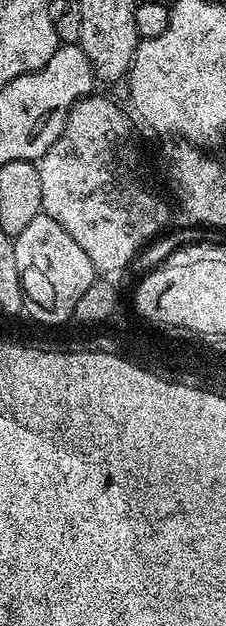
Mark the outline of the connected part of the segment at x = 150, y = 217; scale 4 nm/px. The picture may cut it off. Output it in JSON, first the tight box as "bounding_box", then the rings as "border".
{"bounding_box":[37,93,169,273],"border":[[[100,93],[78,99],[70,111],[61,136],[37,163],[39,181],[43,185],[41,210],[49,215],[79,244],[79,249],[91,257],[91,265],[101,273],[121,273],[130,266],[137,250],[152,235],[157,235],[169,219],[169,207],[145,184],[137,172],[137,143],[129,119],[109,99]]]}

